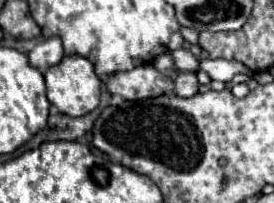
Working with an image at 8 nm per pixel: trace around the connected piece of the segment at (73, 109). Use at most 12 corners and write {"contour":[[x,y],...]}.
{"contour":[[83,56],[45,72],[49,102],[67,116],[99,106],[99,78]]}

